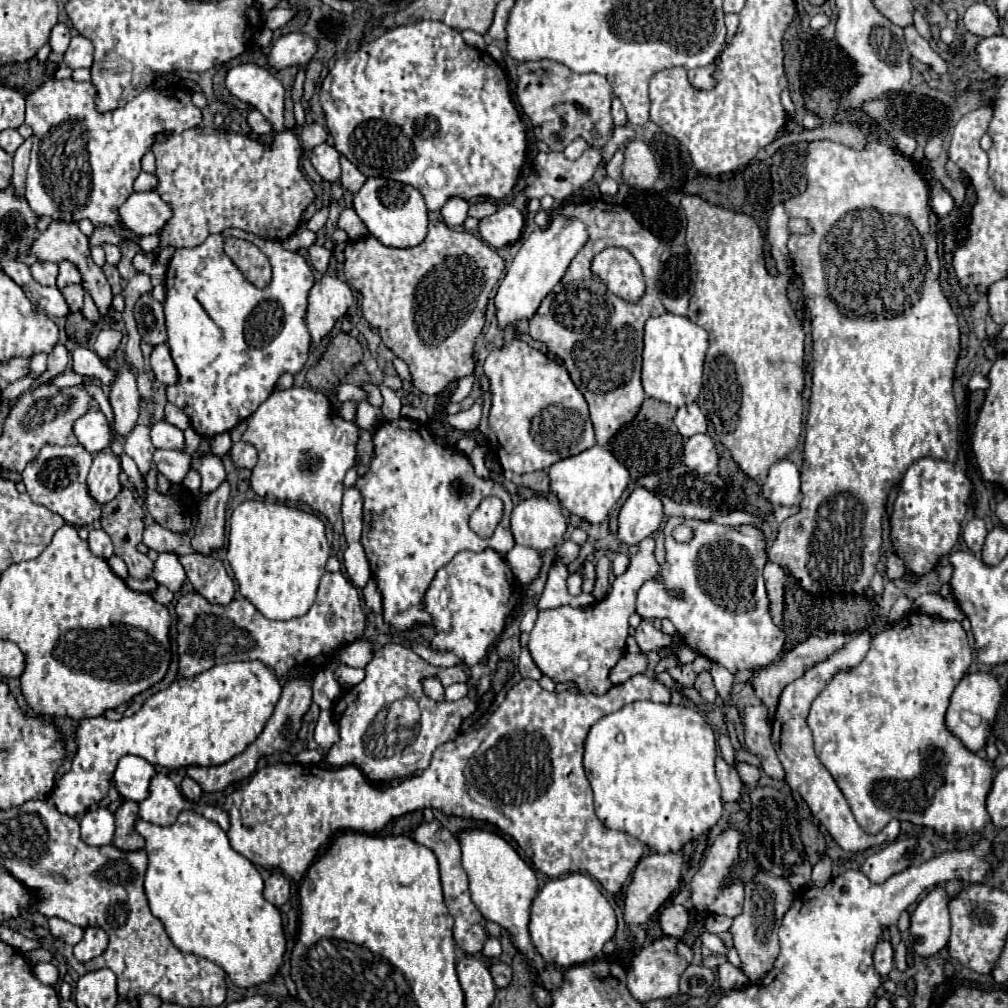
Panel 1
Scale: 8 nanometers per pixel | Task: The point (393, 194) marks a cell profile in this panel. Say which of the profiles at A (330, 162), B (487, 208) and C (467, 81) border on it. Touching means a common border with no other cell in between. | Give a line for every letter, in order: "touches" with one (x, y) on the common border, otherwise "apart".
A: apart
B: apart
C: touches (406, 184)

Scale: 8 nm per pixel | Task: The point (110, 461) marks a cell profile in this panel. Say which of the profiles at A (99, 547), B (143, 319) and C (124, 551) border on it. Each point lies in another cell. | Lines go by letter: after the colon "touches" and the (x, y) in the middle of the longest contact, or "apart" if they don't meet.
A: apart
B: apart
C: touches (114, 497)

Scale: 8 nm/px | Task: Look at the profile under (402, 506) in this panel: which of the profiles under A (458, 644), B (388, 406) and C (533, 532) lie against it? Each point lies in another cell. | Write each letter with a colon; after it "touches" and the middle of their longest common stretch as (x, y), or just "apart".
A: touches (446, 564)
B: touches (394, 419)
C: touches (510, 524)

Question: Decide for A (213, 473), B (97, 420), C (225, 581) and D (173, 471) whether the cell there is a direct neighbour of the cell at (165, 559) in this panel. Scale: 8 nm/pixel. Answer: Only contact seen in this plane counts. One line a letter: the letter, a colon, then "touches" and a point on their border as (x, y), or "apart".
A: apart
B: apart
C: touches (182, 566)
D: apart

